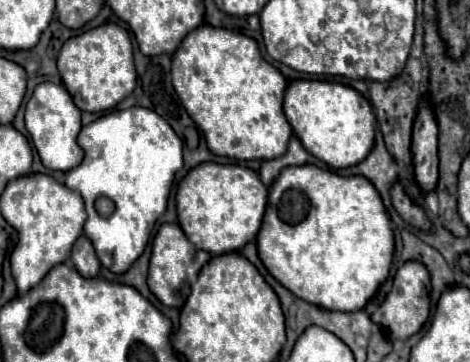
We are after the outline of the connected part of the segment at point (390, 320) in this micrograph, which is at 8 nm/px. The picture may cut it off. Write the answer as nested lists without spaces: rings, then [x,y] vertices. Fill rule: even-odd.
[[[415,260],[405,262],[397,270],[393,288],[387,294],[385,302],[371,314],[373,322],[377,322],[391,336],[391,340],[405,340],[405,338],[417,334],[423,328],[423,324],[427,322],[427,318],[429,318],[429,310],[431,310],[429,290],[431,290],[429,270],[421,262],[415,262]]]

